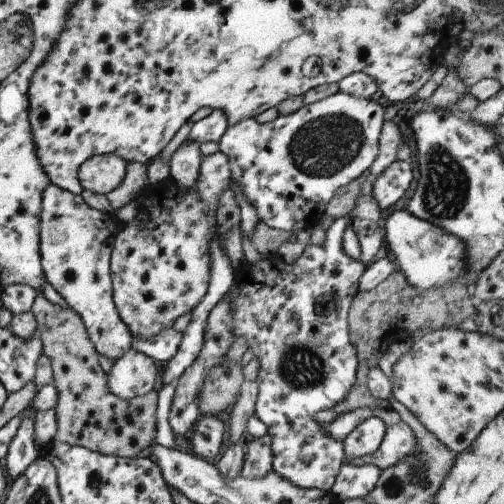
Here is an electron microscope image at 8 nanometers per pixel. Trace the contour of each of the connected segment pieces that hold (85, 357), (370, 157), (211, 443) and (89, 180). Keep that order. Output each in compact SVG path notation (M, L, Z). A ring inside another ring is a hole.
M41 292L31 308L37 322L37 333L42 340L43 353L51 362L53 385L57 388L57 404L54 408L57 418L57 431L51 442L64 442L70 446L82 446L100 454L135 458L141 450L150 448L156 440L156 402L158 391L122 399L108 390L108 376L99 362L99 354L90 340L80 315L72 308L52 304Z
M338 91L332 96L303 105L290 115L278 115L276 120L260 123L247 118L232 124L220 137L219 151L226 154L232 172L231 186L242 188L248 202L254 206L260 221L270 228L297 232L313 228L325 216L328 202L341 186L350 184L364 174L379 153L379 140L384 126L385 103L379 99L358 98Z
M216 414L201 416L190 432L192 450L203 459L218 456L224 436L225 423Z
M118 154L92 156L78 169L78 180L83 189L107 195L112 184L120 184L126 176L128 161Z

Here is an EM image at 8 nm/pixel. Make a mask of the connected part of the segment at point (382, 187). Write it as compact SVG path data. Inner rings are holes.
M396 160L384 170L384 172L376 178L374 186L372 186L372 196L376 200L376 204L380 206L380 210L387 210L396 204L406 190L410 188L414 174L412 174L412 166L409 162Z

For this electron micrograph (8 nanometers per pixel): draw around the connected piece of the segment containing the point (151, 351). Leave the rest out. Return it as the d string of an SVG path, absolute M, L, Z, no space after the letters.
M172 328L162 330L162 334L142 340L142 338L132 339L132 349L146 354L152 360L160 360L162 363L167 363L178 352L180 344L182 344L184 332L176 331Z

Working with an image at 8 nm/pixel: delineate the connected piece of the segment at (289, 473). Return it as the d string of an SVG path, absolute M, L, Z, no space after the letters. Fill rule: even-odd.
M348 214L346 217L337 218L334 223L327 230L325 241L318 245L308 243L308 246L302 252L302 256L293 262L293 264L287 263L280 255L275 254L273 257L262 257L258 262L250 263L249 261L242 262L242 268L238 269L235 273L235 281L233 287L227 292L228 296L232 298L230 300L230 312L232 312L232 334L234 338L246 338L246 344L248 348L252 350L253 358L256 358L260 362L260 372L258 372L258 398L255 402L255 414L256 416L266 424L268 427L267 434L270 434L272 438L272 466L273 471L285 478L290 484L303 489L318 489L323 491L330 491L334 486L336 477L338 476L339 468L344 464L344 449L343 442L338 442L334 438L330 438L320 423L314 420L314 414L320 412L320 410L328 410L332 406L336 406L338 402L342 402L346 395L350 392L353 382L356 380L357 368L359 365L358 350L354 348L354 345L350 344L349 330L348 330L348 313L352 306L354 297L357 296L359 278L366 270L366 265L361 261L356 261L350 258L342 246L343 234L346 228L352 224L352 214Z

